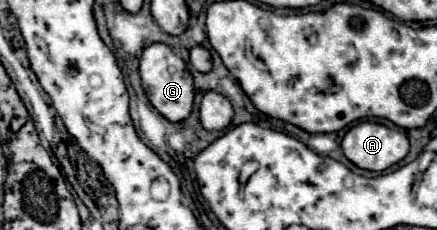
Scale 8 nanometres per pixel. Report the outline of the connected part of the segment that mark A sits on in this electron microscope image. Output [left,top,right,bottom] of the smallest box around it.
[341,121,409,171]

